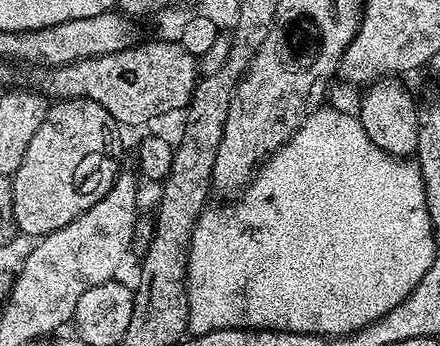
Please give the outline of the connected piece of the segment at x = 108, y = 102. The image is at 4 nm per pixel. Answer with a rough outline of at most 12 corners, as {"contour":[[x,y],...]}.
{"contour":[[177,41],[43,69],[38,90],[139,127],[182,112],[201,78]]}

